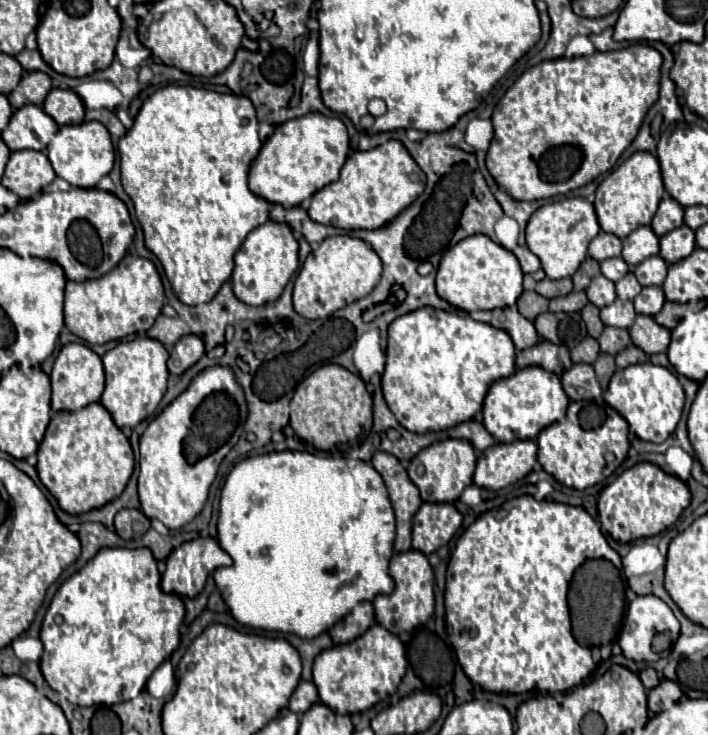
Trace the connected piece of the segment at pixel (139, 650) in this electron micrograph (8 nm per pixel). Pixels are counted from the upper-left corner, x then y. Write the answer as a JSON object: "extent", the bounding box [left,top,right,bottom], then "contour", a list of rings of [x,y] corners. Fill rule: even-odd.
{"extent":[39,548,185,706],"contour":[[[103,548],[87,566],[65,580],[47,608],[39,636],[45,646],[41,672],[47,684],[79,706],[111,706],[137,698],[145,690],[153,670],[179,646],[179,626],[185,618],[183,600],[177,594],[163,592],[159,582],[157,560],[149,548]],[[57,614],[63,618],[61,624],[55,624]]]}

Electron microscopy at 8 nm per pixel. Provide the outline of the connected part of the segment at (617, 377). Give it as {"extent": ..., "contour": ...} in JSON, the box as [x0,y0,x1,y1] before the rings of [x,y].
{"extent":[605,362,685,442],"contour":[[[643,362],[617,370],[611,376],[611,382],[605,390],[605,400],[629,422],[629,428],[641,440],[665,442],[671,436],[671,432],[677,428],[677,422],[681,418],[685,392],[677,376],[671,374],[667,368],[655,366],[651,362]]]}

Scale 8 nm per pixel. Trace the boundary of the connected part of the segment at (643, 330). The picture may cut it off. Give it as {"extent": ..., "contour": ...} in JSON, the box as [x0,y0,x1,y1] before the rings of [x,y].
{"extent":[629,314,671,356],"contour":[[[637,314],[635,324],[629,328],[629,334],[633,344],[639,346],[647,356],[665,352],[671,340],[669,330],[657,324],[653,316],[645,316],[645,314]]]}

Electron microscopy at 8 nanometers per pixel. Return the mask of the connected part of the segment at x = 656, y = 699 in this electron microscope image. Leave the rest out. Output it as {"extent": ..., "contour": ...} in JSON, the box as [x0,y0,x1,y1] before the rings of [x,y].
{"extent":[649,678,683,714],"contour":[[[663,678],[661,684],[649,692],[649,710],[653,714],[657,714],[657,712],[661,712],[663,702],[677,702],[681,696],[683,696],[681,686],[673,680]]]}

